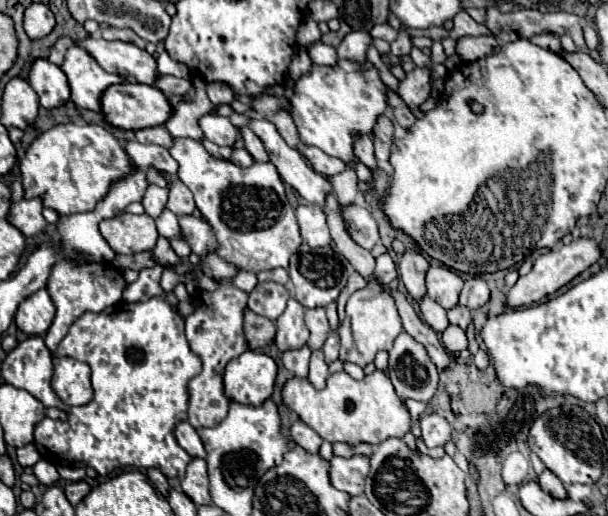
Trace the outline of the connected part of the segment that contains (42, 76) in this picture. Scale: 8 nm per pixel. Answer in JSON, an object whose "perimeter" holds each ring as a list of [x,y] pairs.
{"perimeter":[[[36,60],[30,72],[30,86],[38,94],[44,108],[58,108],[70,98],[70,86],[66,74],[48,60]]]}

